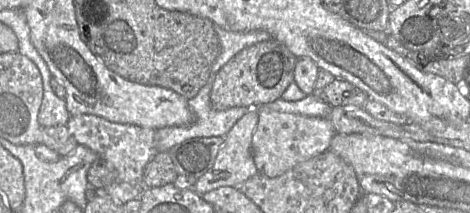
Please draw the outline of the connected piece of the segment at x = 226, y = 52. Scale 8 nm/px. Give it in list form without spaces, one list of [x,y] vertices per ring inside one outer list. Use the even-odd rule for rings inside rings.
[[[216,26],[215,30],[220,41],[221,51],[212,65],[211,70],[213,76],[244,48],[272,38],[271,35],[264,30],[234,32],[225,30],[220,26]]]

